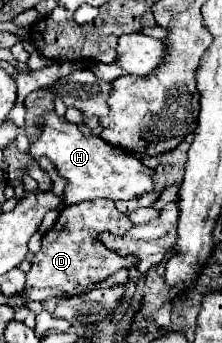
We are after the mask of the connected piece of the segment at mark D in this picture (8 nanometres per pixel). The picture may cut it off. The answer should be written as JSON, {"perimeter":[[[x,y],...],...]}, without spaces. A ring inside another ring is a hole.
{"perimeter":[[[93,200],[93,202],[81,202],[75,206],[67,206],[55,226],[43,236],[41,250],[31,260],[31,270],[27,272],[25,290],[19,294],[21,298],[31,300],[49,300],[63,294],[79,294],[91,286],[95,286],[99,280],[105,280],[109,274],[117,272],[119,268],[131,268],[135,258],[123,258],[111,250],[107,250],[97,236],[103,230],[109,230],[111,234],[123,236],[133,224],[127,220],[125,214],[121,214],[111,200]]]}

